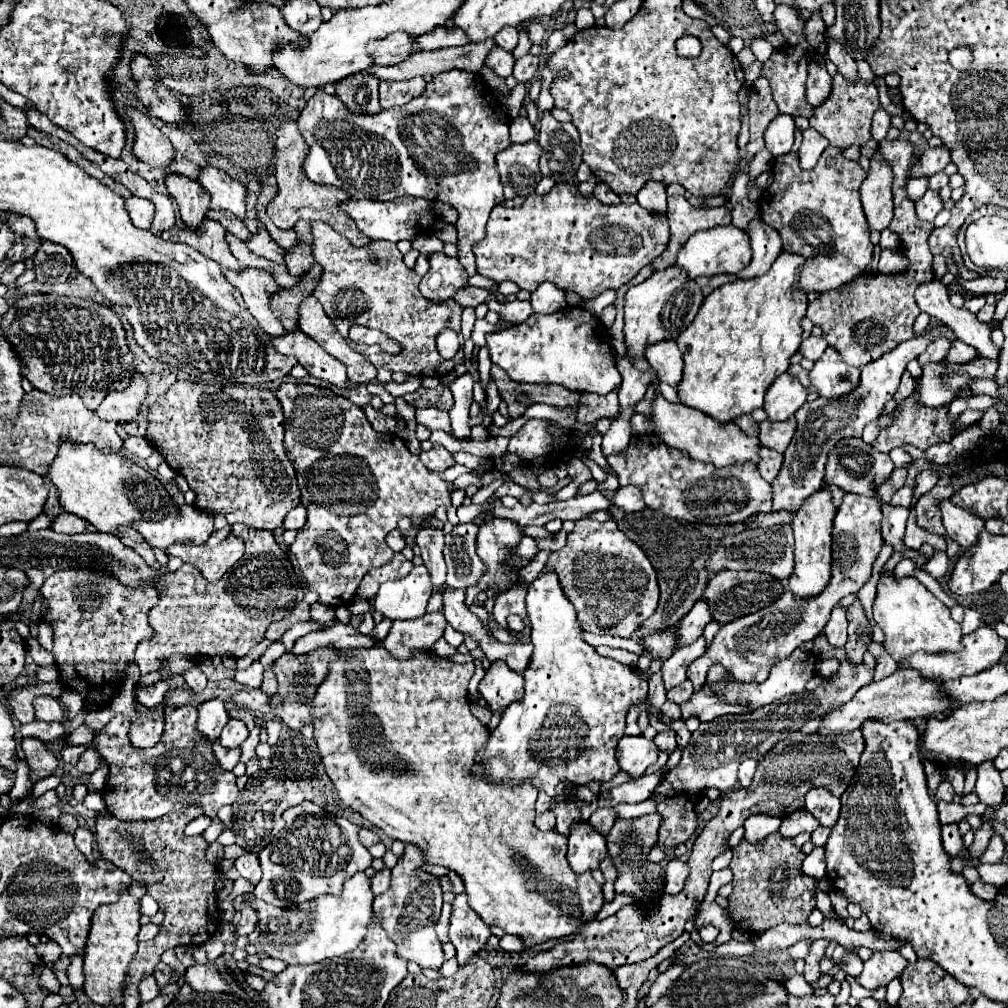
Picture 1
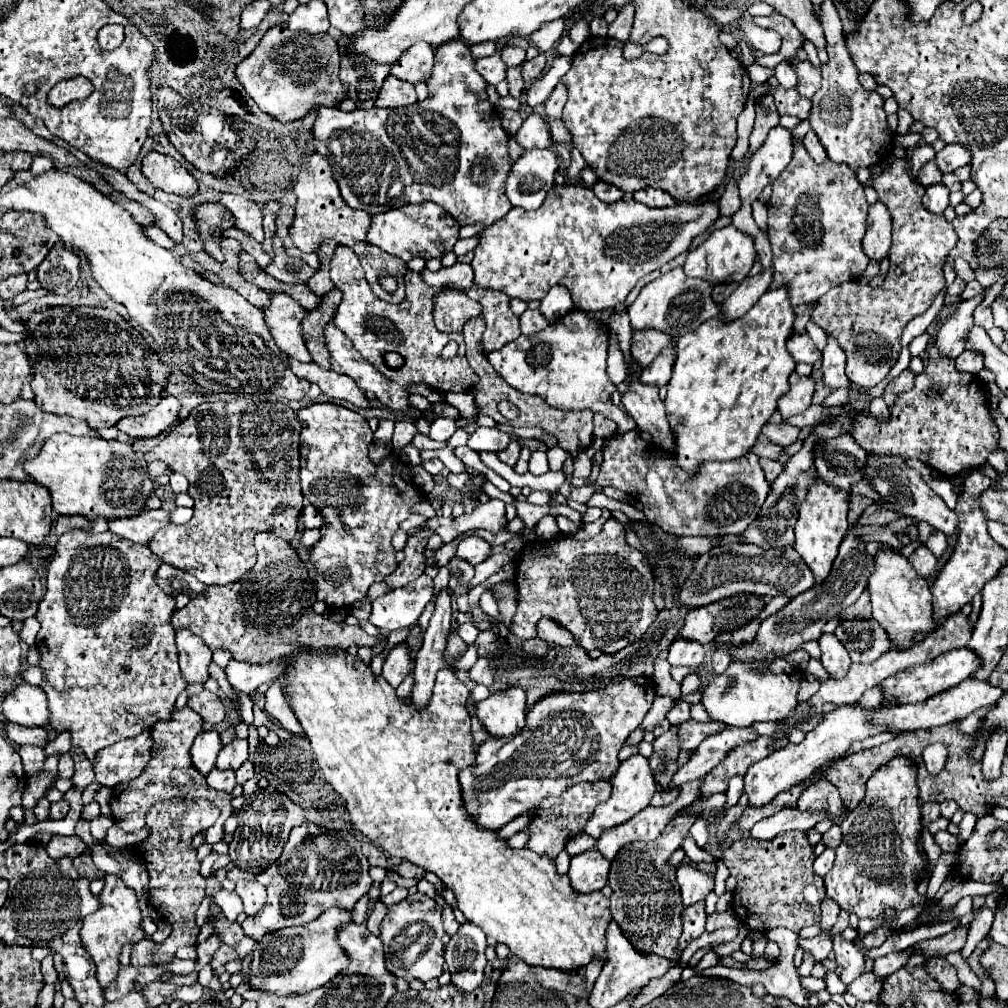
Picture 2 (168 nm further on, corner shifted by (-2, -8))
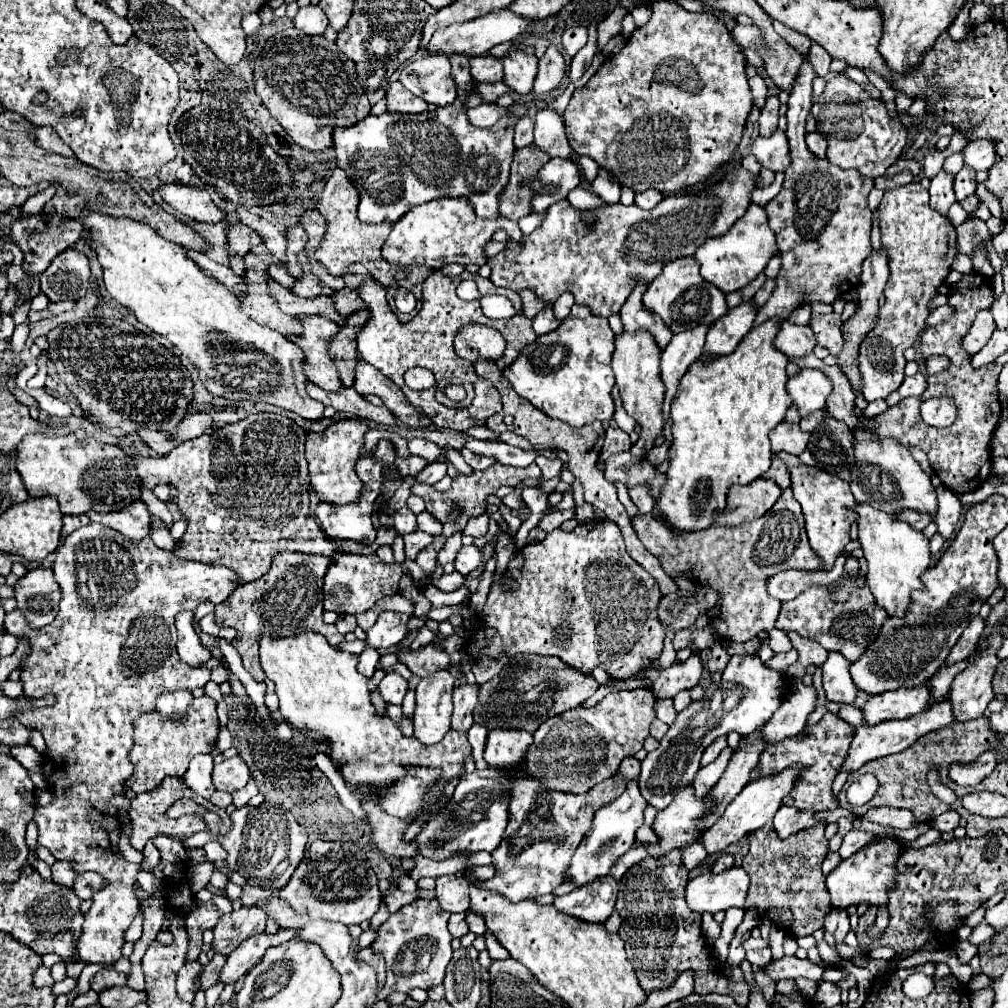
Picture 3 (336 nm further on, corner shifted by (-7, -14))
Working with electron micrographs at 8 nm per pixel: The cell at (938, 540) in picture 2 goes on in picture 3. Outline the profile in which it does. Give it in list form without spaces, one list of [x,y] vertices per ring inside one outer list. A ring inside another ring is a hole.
[[[944,485],[936,487],[936,495],[938,495],[938,513],[934,517],[934,523],[938,525],[938,533],[948,539],[948,535],[954,533],[956,523],[960,519],[960,511],[962,511],[962,503],[958,499],[958,495],[950,489],[946,489]]]

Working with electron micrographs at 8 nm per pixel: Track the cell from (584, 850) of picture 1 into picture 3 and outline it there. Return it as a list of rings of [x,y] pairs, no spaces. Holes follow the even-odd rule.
[[[598,879],[598,883],[590,883],[590,887],[582,887],[582,891],[572,891],[554,899],[554,907],[560,913],[572,915],[586,923],[604,925],[612,915],[618,895],[618,883],[608,879]]]

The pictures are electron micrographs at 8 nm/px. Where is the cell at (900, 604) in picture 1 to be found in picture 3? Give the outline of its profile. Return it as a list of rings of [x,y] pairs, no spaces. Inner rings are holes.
[[[856,503],[852,511],[858,515],[858,541],[868,563],[866,583],[888,615],[904,615],[910,603],[910,591],[920,587],[920,575],[930,567],[930,539],[910,527],[910,523],[900,521],[894,513],[874,509],[868,503]]]

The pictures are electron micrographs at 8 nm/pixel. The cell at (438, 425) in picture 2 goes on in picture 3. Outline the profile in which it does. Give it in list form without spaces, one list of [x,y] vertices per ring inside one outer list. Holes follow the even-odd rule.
[[[468,439],[466,447],[474,453],[494,457],[502,465],[512,465],[512,467],[518,468],[528,467],[530,463],[534,463],[536,455],[538,455],[534,449],[518,449],[518,447],[512,447],[502,441],[488,443],[488,441],[478,441],[478,439]]]

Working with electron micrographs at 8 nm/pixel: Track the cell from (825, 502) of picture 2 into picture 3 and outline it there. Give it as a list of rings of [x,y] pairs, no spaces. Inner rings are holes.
[[[778,455],[788,467],[792,475],[792,491],[794,499],[802,505],[802,513],[806,519],[806,533],[812,549],[824,559],[824,567],[832,569],[838,553],[850,541],[850,525],[854,523],[854,513],[850,507],[856,503],[850,491],[850,485],[840,477],[834,477],[822,469],[804,465],[794,455]]]

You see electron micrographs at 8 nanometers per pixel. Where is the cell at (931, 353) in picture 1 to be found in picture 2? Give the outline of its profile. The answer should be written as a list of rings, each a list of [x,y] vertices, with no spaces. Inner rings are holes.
[[[983,295],[963,301],[959,305],[959,309],[953,313],[953,317],[949,317],[941,325],[941,329],[935,337],[935,347],[939,349],[939,353],[943,357],[957,359],[959,353],[965,351],[965,329],[969,329],[969,325],[973,325],[973,311],[981,303],[981,299],[983,299]]]

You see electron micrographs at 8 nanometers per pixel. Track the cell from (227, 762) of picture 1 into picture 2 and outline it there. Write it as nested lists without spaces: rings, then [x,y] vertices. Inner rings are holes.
[[[211,769],[207,775],[209,787],[219,789],[219,791],[227,791],[231,793],[235,787],[235,771],[233,769]]]

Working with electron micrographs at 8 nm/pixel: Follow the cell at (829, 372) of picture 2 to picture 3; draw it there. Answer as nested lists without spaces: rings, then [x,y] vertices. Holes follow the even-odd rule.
[[[828,313],[828,315],[818,315],[810,319],[810,329],[814,331],[818,345],[826,347],[834,357],[838,355],[838,351],[842,349],[842,319],[836,313]]]

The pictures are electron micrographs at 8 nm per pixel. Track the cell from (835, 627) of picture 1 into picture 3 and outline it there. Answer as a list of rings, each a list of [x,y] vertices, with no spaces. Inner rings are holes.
[[[830,653],[826,663],[822,665],[822,671],[824,671],[822,687],[828,701],[850,705],[856,699],[858,689],[854,687],[854,681],[850,679],[848,667],[850,667],[850,661],[842,659],[842,655],[838,653]]]

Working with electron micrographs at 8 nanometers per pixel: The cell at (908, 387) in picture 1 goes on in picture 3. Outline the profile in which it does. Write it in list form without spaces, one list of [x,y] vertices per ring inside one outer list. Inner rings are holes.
[[[916,373],[914,377],[906,377],[904,383],[886,399],[890,405],[896,405],[900,403],[902,399],[910,397],[910,395],[922,395],[928,387],[928,381],[926,381],[926,375],[924,373]]]

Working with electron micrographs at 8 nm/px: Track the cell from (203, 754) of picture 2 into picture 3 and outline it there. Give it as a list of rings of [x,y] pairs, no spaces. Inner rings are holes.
[[[196,755],[192,761],[190,761],[190,767],[188,771],[184,773],[184,783],[186,787],[190,787],[194,793],[202,795],[204,799],[210,799],[212,793],[216,791],[214,785],[210,783],[210,773],[212,773],[212,755]]]

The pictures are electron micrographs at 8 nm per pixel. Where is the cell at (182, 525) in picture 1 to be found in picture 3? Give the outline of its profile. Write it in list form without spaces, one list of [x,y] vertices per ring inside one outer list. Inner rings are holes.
[[[142,501],[130,503],[130,507],[124,507],[122,511],[114,513],[98,513],[98,511],[88,511],[86,513],[90,521],[102,523],[106,527],[112,527],[114,531],[120,531],[128,539],[144,539],[150,533],[150,519],[152,514]]]

